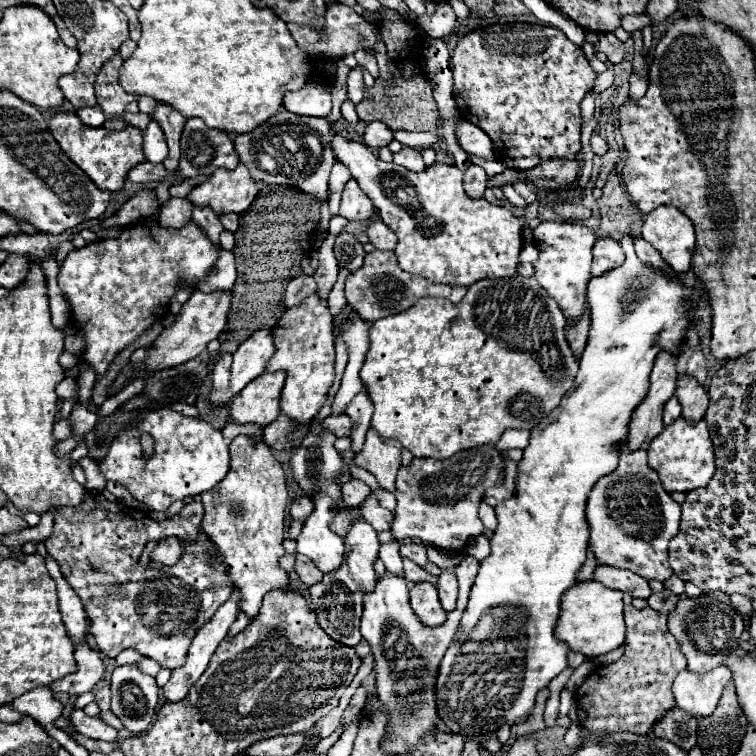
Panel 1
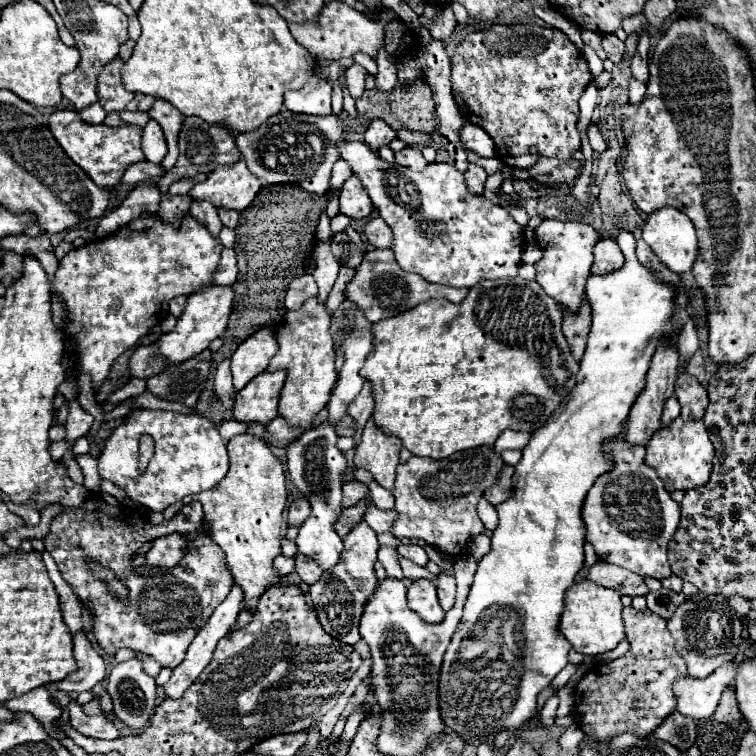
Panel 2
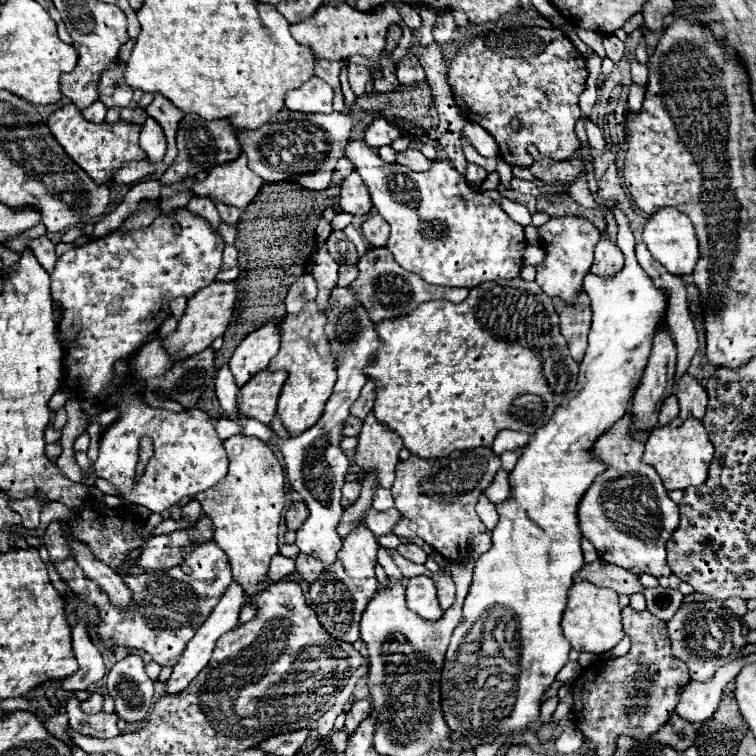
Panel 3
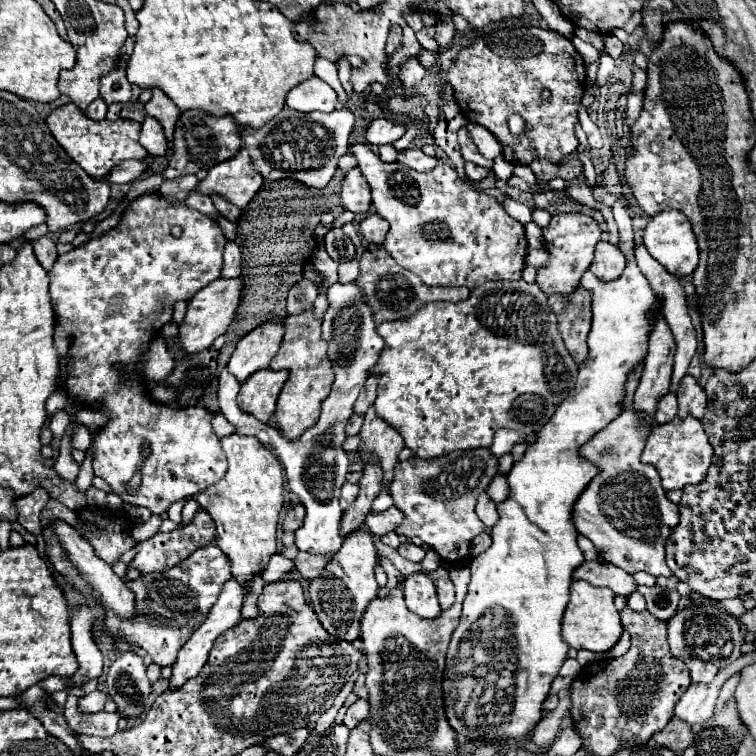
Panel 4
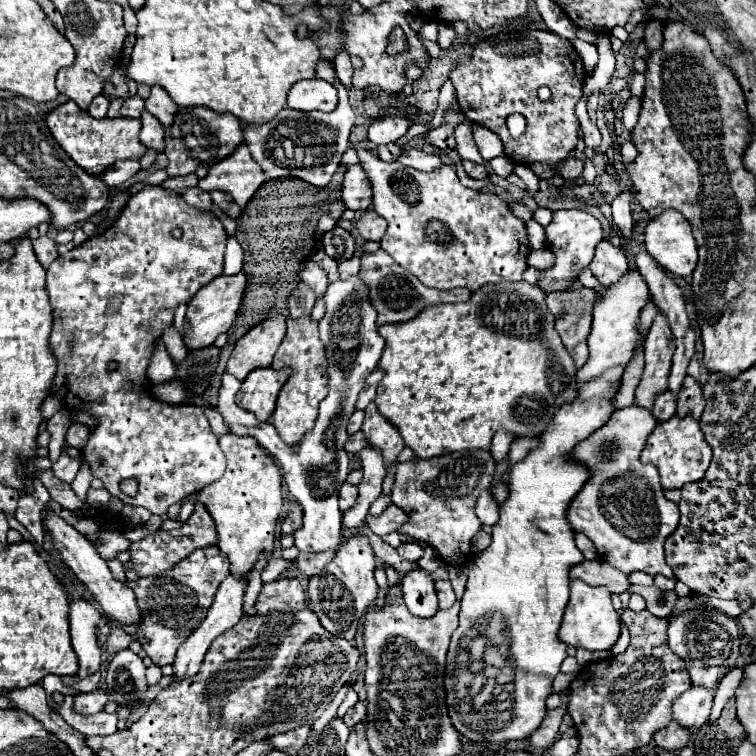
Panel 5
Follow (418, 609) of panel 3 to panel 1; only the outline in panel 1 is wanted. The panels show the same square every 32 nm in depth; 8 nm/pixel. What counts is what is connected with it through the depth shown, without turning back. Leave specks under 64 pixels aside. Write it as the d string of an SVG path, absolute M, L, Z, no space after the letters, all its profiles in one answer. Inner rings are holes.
M416 582L410 588L410 606L426 626L438 626L446 620L446 612L438 602L436 586L430 582Z

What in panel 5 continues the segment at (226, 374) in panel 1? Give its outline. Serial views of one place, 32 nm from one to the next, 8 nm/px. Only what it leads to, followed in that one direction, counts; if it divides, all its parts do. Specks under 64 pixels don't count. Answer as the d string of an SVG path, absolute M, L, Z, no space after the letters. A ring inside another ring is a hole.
M350 276L346 280L336 280L330 284L326 296L326 314L318 322L320 340L326 346L328 358L328 396L320 402L320 414L316 426L304 434L300 444L288 446L280 440L276 428L268 422L256 420L256 416L236 404L236 392L240 390L240 380L224 372L222 386L218 392L216 410L222 414L224 424L234 434L248 434L258 440L258 444L280 464L282 478L288 486L288 492L296 498L304 512L304 524L294 532L294 544L302 552L322 552L336 550L342 538L342 514L338 510L338 492L350 472L350 458L344 450L348 440L348 420L356 410L356 400L360 390L364 388L364 380L378 366L380 354L384 350L384 340L378 334L376 326L376 308L370 302L368 286L360 280L360 276Z

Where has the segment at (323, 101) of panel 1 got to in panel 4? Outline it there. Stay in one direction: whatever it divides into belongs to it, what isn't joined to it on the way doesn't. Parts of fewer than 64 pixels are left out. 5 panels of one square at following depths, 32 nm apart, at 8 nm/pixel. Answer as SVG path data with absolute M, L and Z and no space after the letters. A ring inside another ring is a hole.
M308 78L286 96L286 106L298 112L332 112L336 108L336 92L320 78Z

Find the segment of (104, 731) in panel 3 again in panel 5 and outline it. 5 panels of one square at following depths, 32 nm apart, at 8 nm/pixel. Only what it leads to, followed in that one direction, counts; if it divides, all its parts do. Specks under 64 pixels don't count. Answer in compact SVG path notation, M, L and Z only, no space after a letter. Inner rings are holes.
M66 696L62 704L54 704L54 710L78 732L84 732L86 736L90 734L112 734L116 732L116 714L108 714L108 712L98 712L92 716L80 716L74 712L72 708L72 696Z

